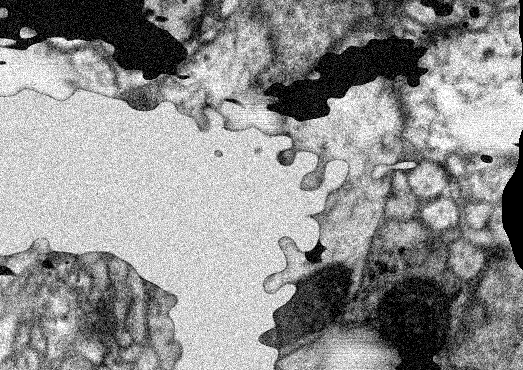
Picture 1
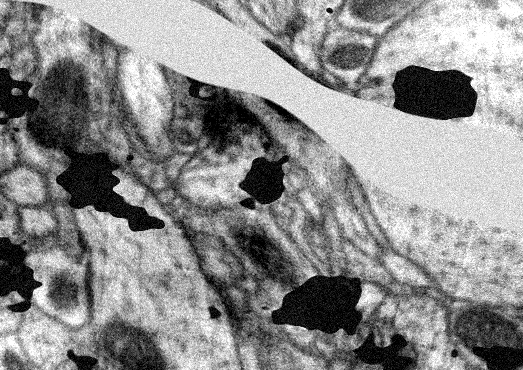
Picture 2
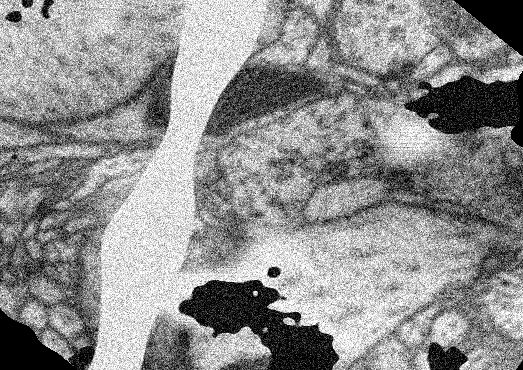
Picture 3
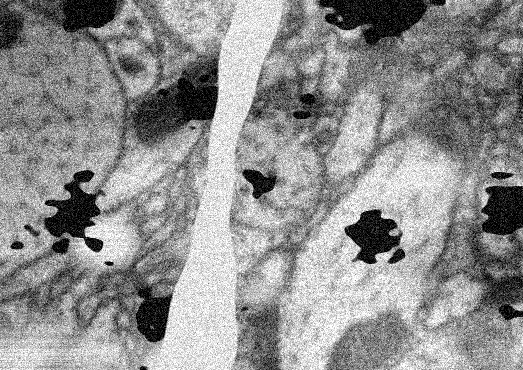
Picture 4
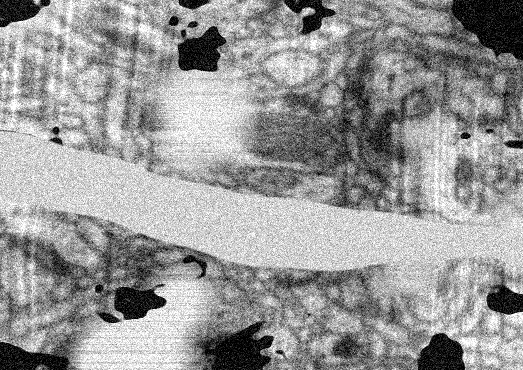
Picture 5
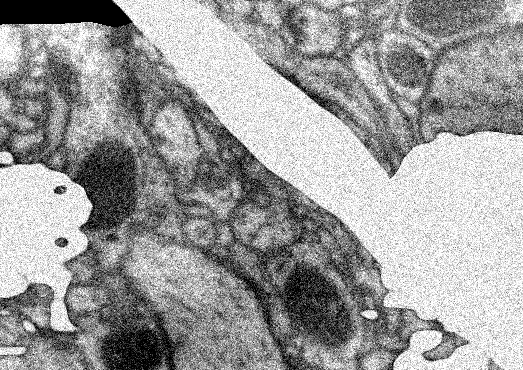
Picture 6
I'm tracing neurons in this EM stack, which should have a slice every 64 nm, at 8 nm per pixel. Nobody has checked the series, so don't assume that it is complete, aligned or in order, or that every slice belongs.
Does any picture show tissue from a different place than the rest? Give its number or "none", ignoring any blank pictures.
5

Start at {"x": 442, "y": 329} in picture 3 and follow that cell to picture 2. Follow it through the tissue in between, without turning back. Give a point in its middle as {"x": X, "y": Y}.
{"x": 27, "y": 187}

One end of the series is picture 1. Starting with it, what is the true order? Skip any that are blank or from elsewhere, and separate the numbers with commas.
1, 3, 4, 2, 6

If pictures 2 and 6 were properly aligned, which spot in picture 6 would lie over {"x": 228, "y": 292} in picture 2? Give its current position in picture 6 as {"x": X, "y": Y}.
{"x": 289, "y": 351}

